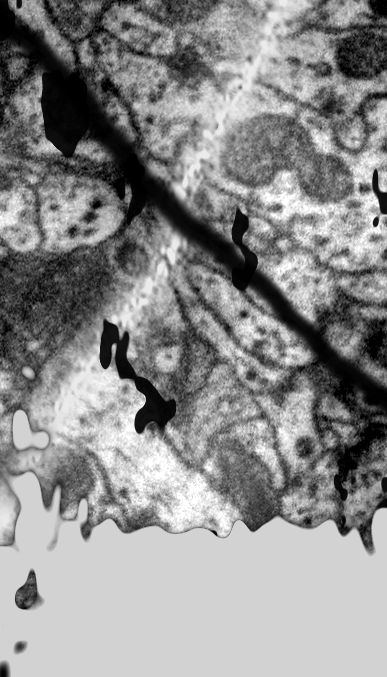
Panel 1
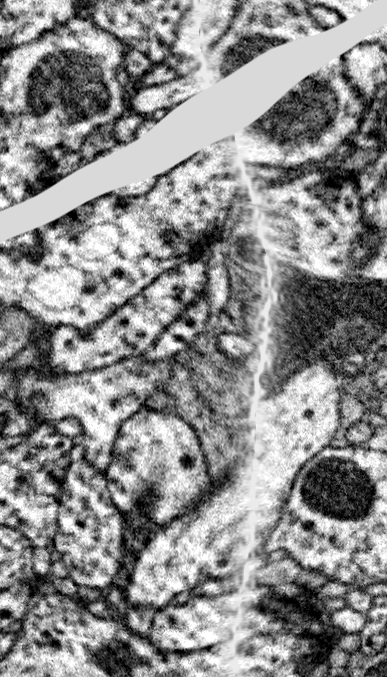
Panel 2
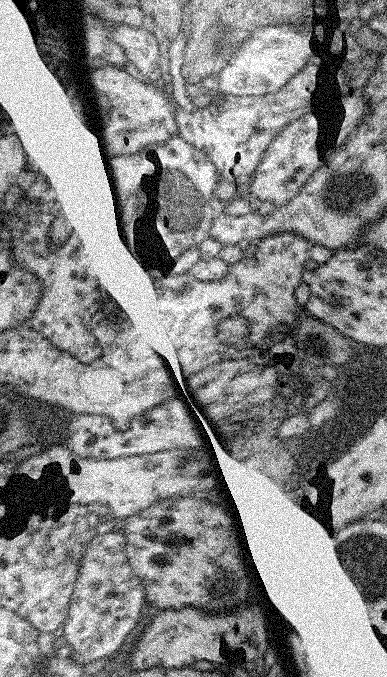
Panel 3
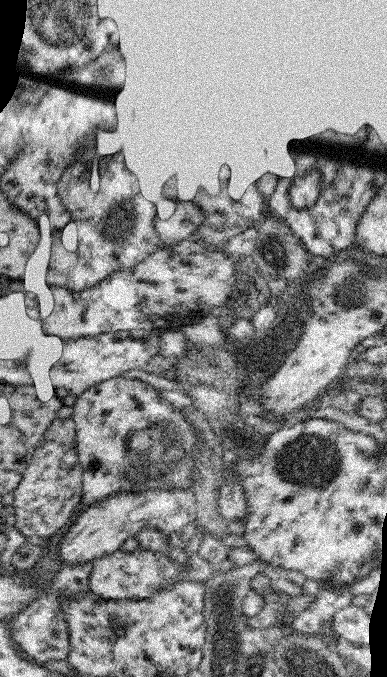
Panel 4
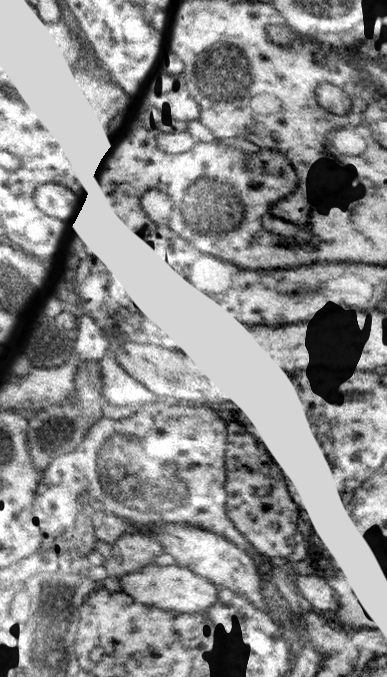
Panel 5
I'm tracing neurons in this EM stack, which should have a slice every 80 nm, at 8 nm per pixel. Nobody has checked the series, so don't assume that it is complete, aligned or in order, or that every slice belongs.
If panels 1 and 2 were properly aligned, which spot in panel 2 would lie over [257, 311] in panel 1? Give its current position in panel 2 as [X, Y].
[131, 308]

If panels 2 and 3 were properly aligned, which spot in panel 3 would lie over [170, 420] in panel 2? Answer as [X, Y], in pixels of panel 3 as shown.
[213, 515]

